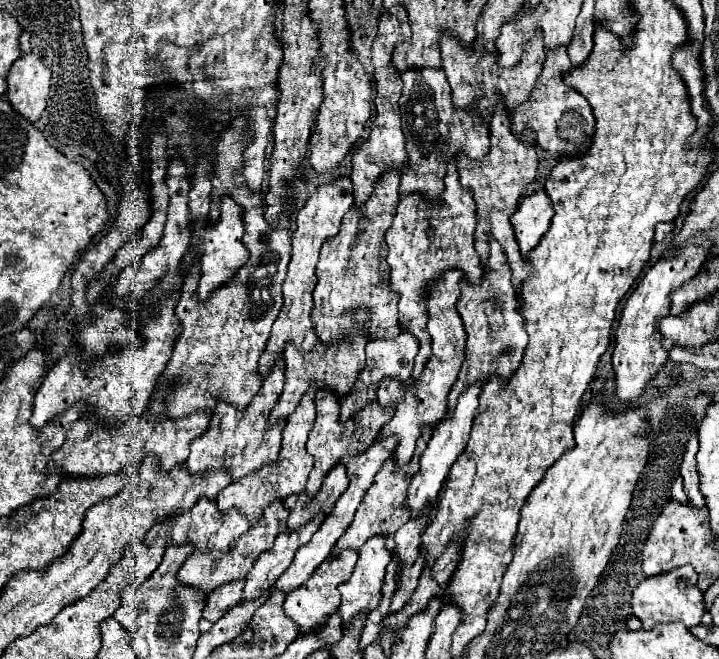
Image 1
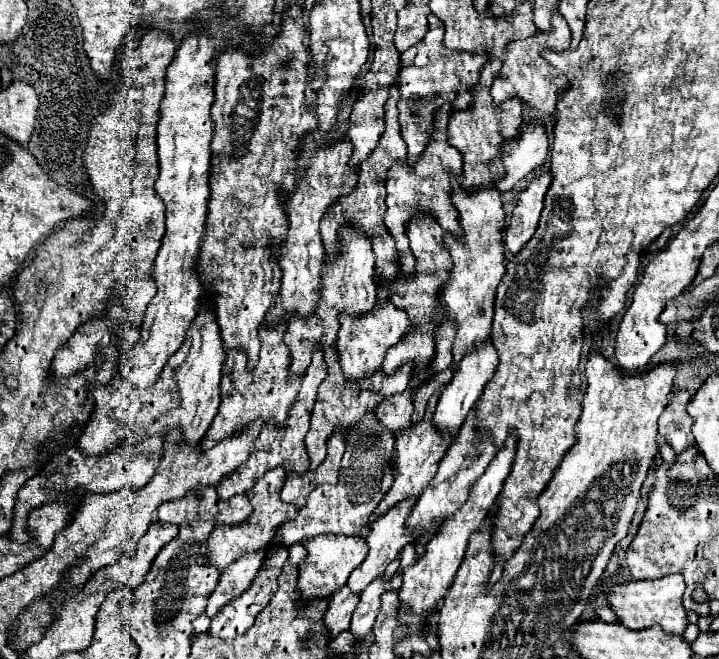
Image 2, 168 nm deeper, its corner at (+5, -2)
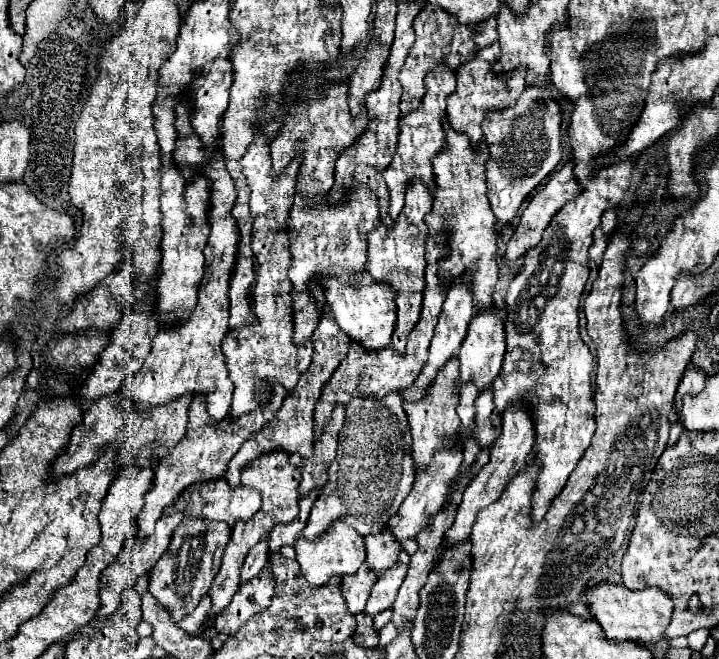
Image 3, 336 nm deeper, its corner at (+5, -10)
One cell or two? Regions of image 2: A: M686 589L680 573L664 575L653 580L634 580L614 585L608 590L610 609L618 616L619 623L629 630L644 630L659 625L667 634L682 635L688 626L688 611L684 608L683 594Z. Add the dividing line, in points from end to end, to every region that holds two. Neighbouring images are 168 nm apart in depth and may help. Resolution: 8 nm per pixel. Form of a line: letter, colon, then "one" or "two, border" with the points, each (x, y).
A: one

